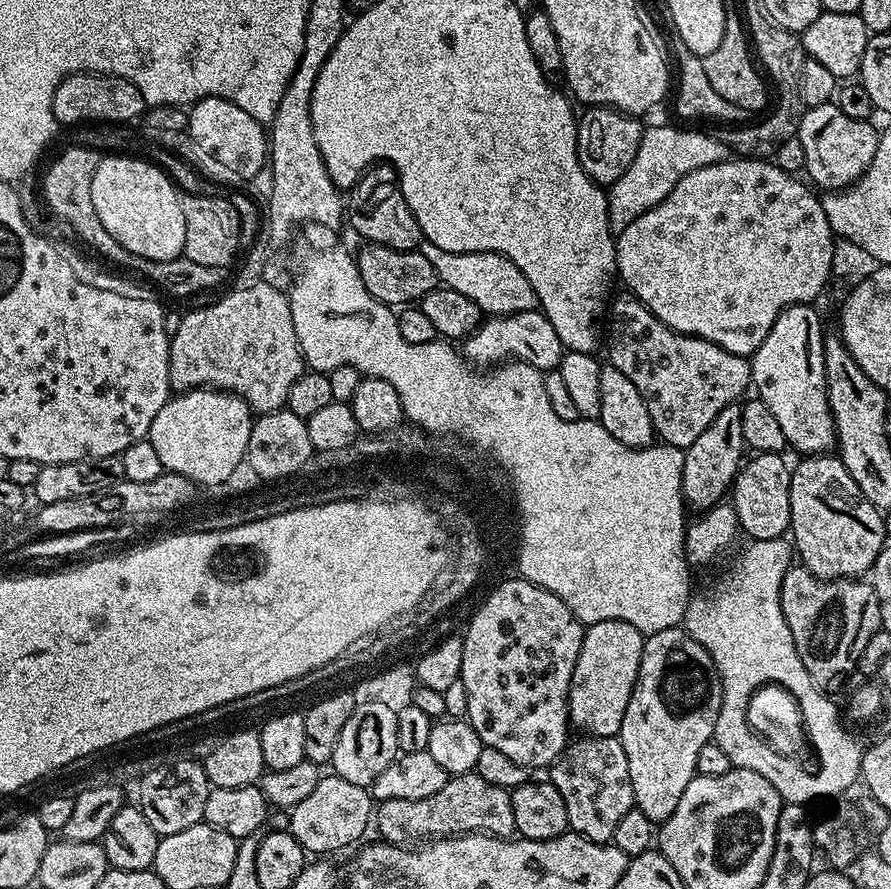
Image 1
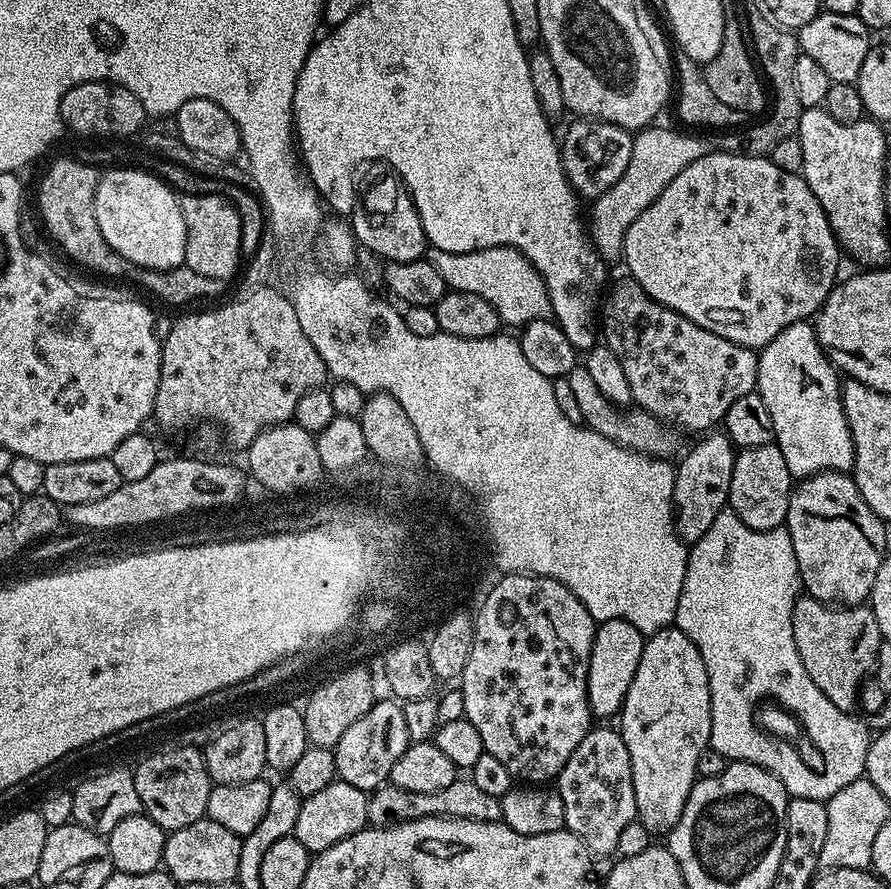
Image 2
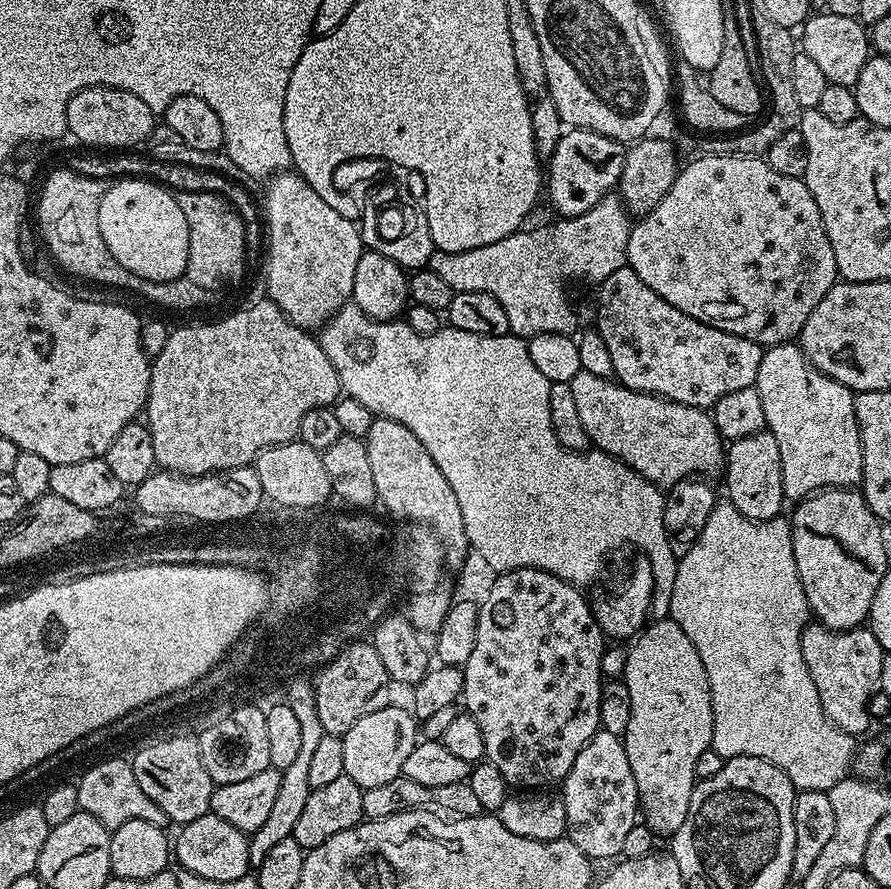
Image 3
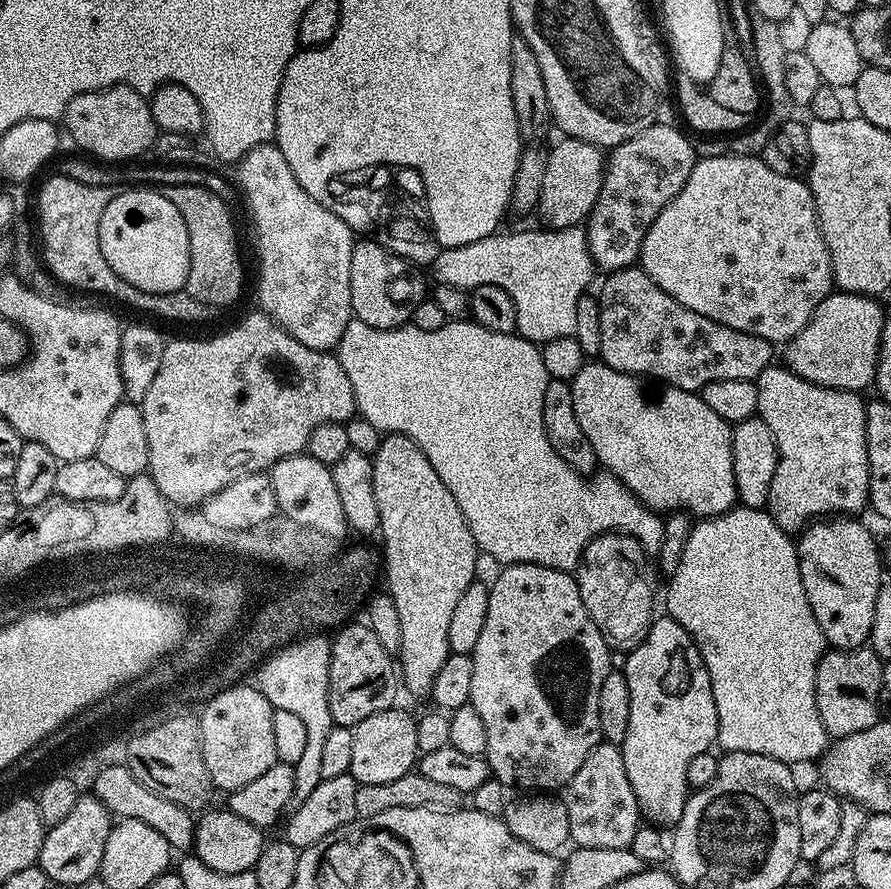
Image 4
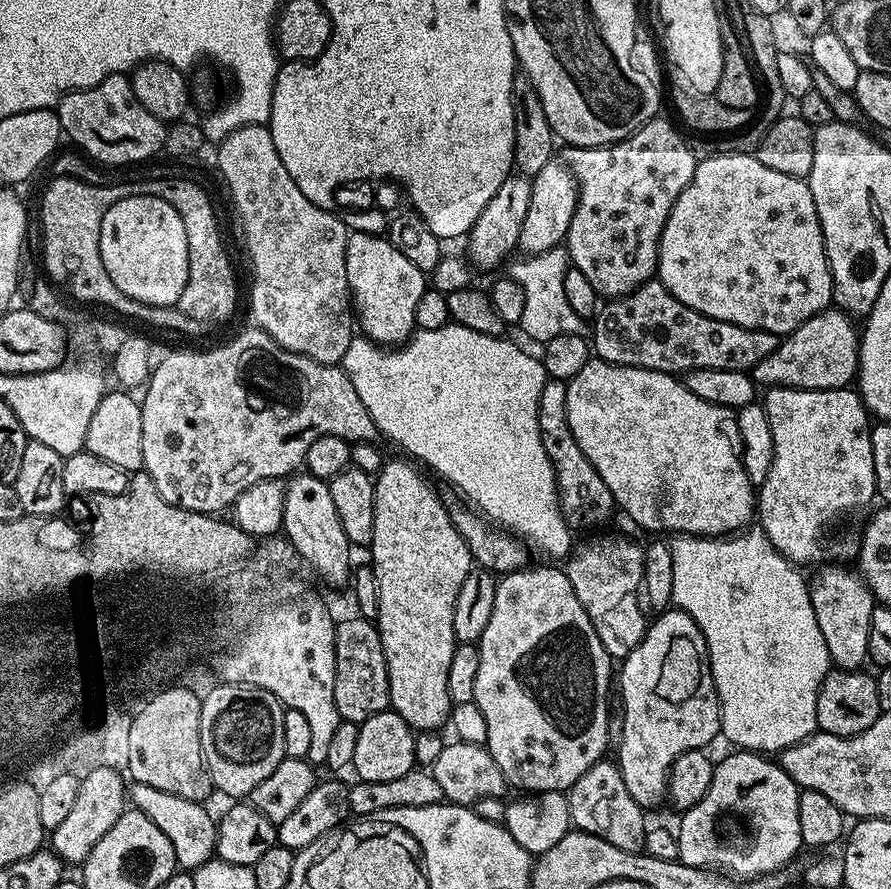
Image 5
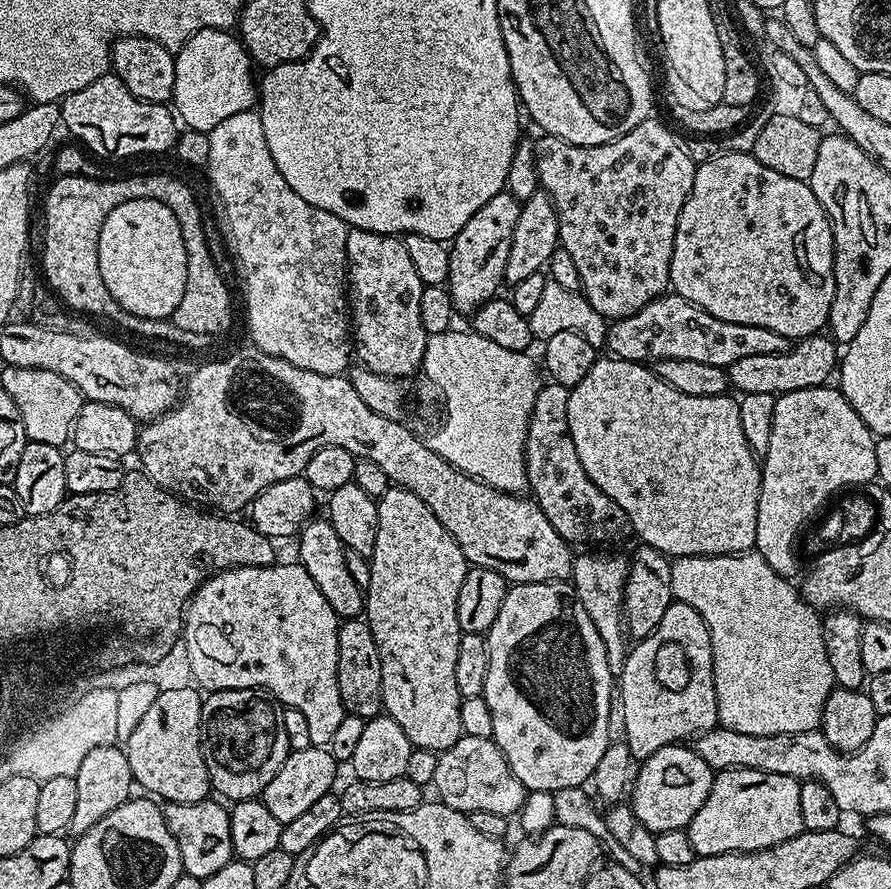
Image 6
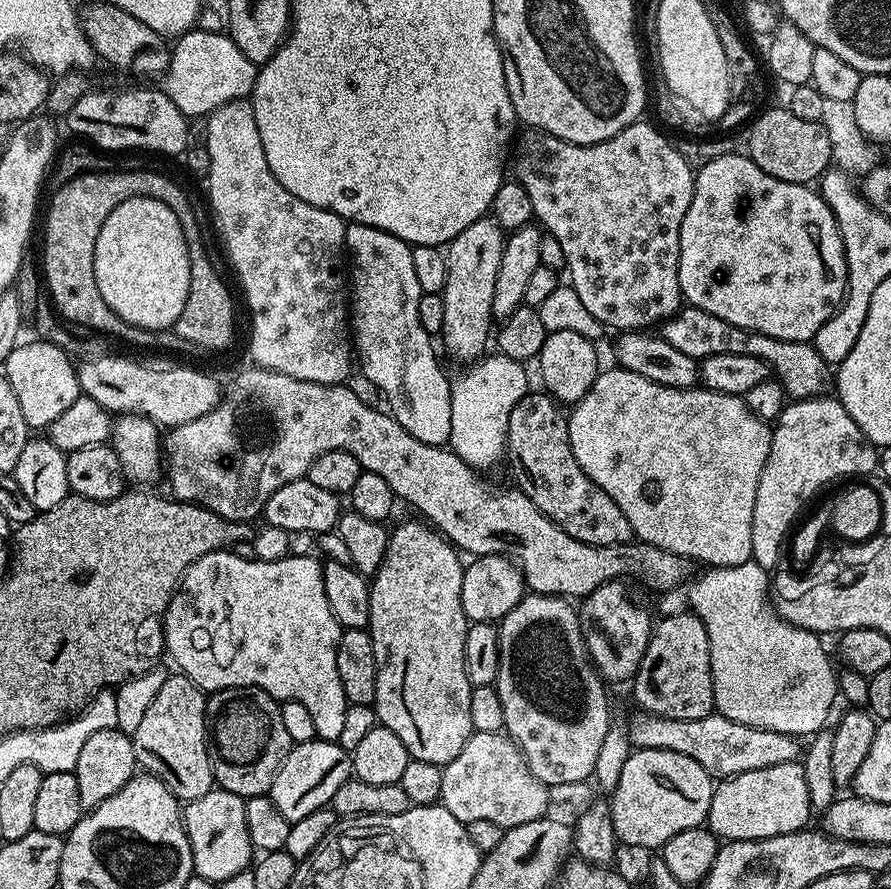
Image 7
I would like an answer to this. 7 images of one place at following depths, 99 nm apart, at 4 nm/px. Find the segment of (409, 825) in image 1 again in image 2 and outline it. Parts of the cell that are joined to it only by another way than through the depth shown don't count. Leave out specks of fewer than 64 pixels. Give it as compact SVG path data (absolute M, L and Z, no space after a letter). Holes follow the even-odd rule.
M457 778L446 790L434 790L434 794L414 794L414 790L402 790L391 782L372 789L368 798L368 823L373 828L389 828L391 824L410 822L427 816L443 816L453 820L481 820L497 822L501 819L501 797L486 794L474 786L471 778Z

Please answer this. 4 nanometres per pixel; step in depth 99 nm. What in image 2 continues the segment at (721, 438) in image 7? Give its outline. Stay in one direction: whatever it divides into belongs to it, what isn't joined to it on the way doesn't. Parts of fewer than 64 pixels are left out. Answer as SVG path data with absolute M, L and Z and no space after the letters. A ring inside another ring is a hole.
M577 366L567 376L567 379L570 382L570 391L574 393L574 399L578 402L578 410L582 410L582 421L587 427L630 450L643 452L646 456L664 458L669 455L668 447L675 442L675 434L677 435L669 425L654 419L648 412L621 410L606 398L602 398L597 384L590 378L590 374L583 366Z

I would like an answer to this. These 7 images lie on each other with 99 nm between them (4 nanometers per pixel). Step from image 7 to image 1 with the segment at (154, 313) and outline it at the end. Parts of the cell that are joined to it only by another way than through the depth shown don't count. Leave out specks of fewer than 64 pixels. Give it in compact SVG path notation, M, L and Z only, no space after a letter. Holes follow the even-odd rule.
M108 154L94 170L94 182L90 182L90 198L94 202L94 214L98 214L102 226L110 230L110 238L122 245L130 254L138 254L147 260L175 260L183 253L186 242L186 218L181 193L172 179L157 168L155 163L135 160L132 154Z

